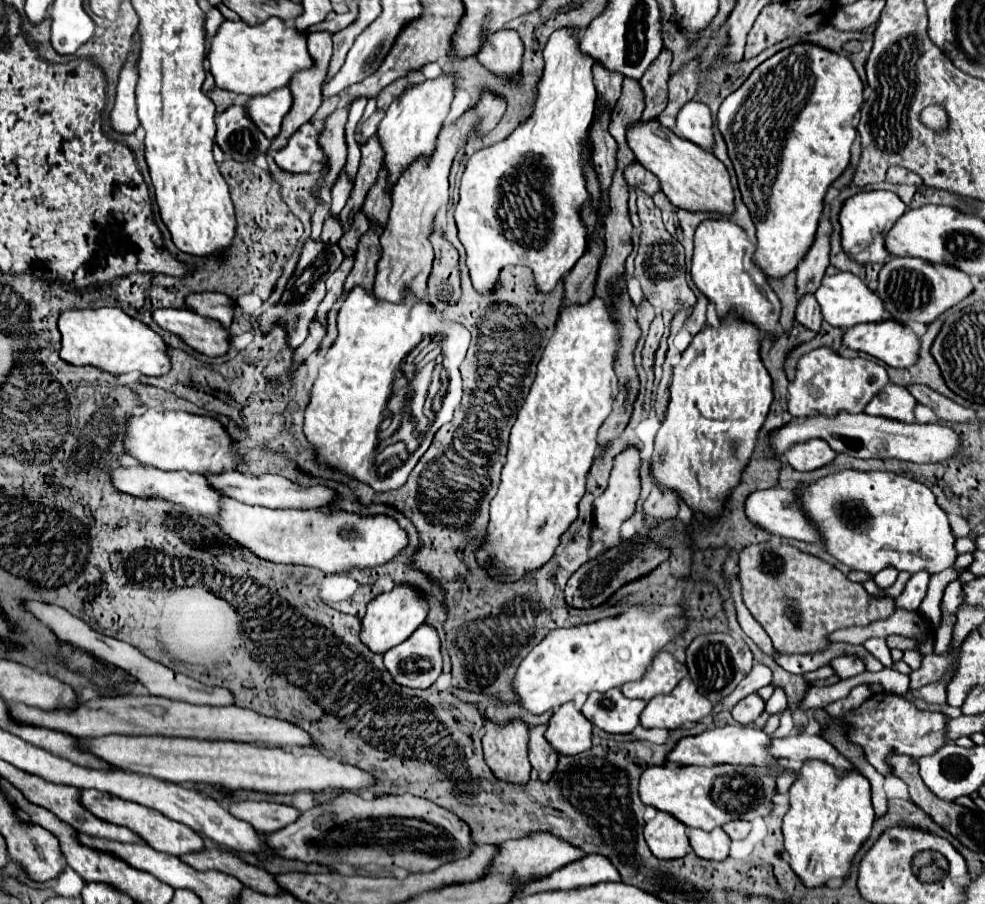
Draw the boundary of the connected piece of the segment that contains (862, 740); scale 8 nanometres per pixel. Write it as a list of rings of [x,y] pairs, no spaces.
[[[878,692],[872,694],[858,708],[850,710],[844,718],[832,718],[844,732],[852,744],[858,744],[864,752],[864,758],[882,774],[888,776],[888,768],[884,766],[884,754],[906,754],[912,758],[934,754],[940,746],[944,746],[944,728],[948,718],[936,712],[920,712],[916,706],[896,694]]]

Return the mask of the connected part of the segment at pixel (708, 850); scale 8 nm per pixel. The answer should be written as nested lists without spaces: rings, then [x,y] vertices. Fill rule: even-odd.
[[[692,828],[688,830],[688,840],[690,840],[694,854],[704,860],[720,862],[728,856],[728,850],[730,850],[730,838],[722,828],[716,828],[710,832]]]

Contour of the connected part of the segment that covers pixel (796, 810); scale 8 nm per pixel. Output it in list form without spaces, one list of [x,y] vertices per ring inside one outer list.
[[[804,762],[800,776],[790,788],[790,810],[784,816],[784,848],[790,854],[790,868],[806,888],[826,886],[830,880],[844,880],[850,874],[854,856],[870,838],[874,808],[870,802],[870,782],[862,774],[838,778],[826,762]]]

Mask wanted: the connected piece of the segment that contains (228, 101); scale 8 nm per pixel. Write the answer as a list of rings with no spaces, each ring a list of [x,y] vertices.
[[[208,72],[208,76],[206,76],[206,80],[204,80],[202,90],[204,90],[204,94],[216,104],[216,112],[224,112],[226,108],[230,108],[230,106],[234,104],[236,94],[228,92],[228,90],[220,90],[220,88],[214,84],[214,78],[212,78],[210,72]]]

